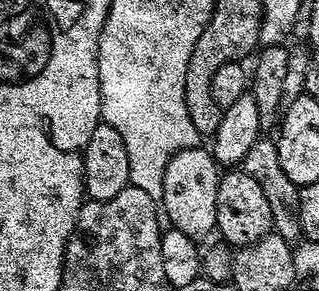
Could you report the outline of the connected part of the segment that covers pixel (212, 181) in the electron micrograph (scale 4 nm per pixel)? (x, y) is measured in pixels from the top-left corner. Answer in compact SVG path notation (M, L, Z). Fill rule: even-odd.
M207 147L187 148L174 154L162 176L162 198L159 201L166 220L168 215L167 223L197 242L203 241L203 236L213 235L216 232L221 175L221 165L216 163Z

